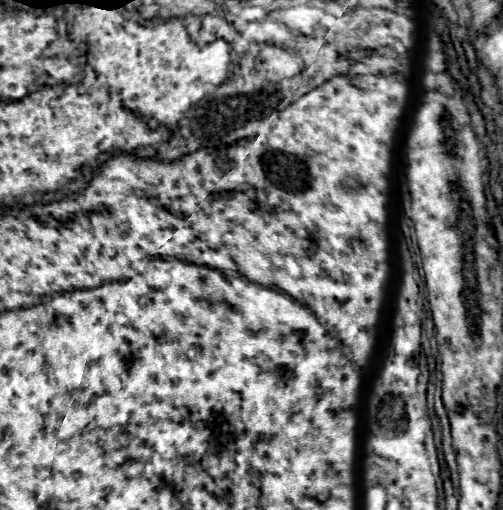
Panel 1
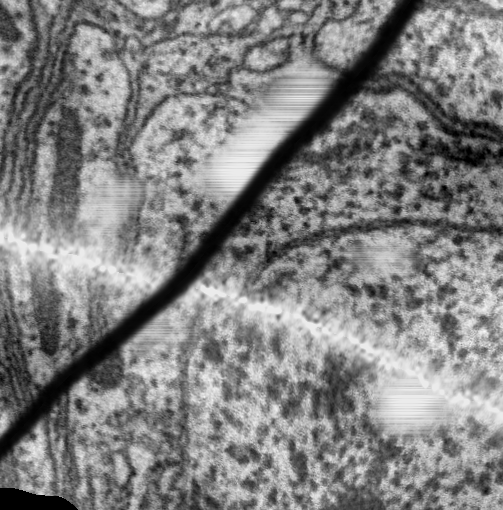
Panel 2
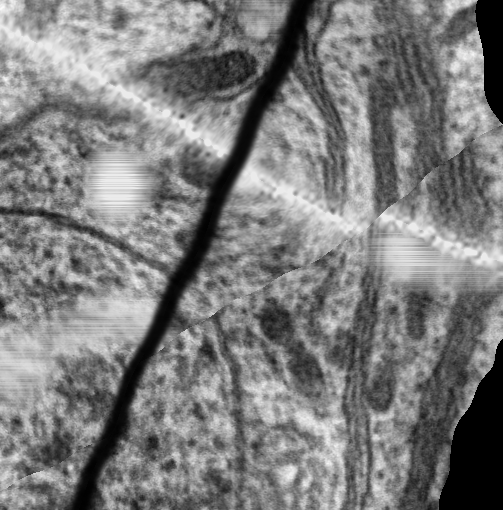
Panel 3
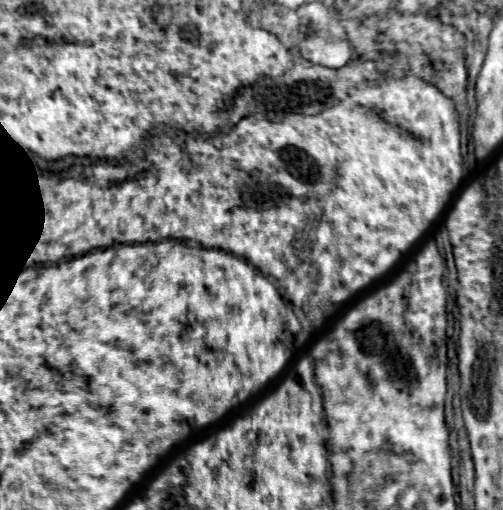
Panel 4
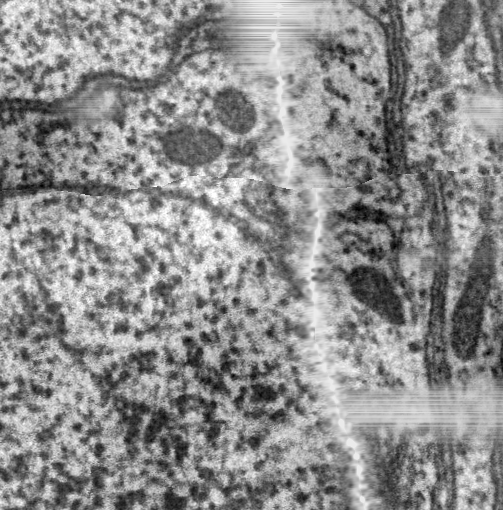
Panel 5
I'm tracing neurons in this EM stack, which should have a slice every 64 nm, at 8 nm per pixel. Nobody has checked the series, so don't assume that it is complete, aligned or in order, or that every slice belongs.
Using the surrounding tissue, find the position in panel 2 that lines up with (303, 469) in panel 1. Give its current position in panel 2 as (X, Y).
(249, 424)

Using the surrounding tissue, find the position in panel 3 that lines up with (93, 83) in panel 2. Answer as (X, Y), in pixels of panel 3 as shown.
(353, 61)

